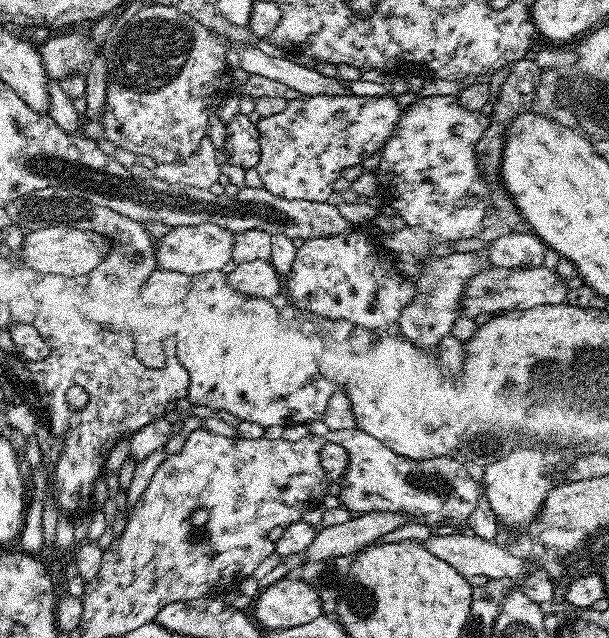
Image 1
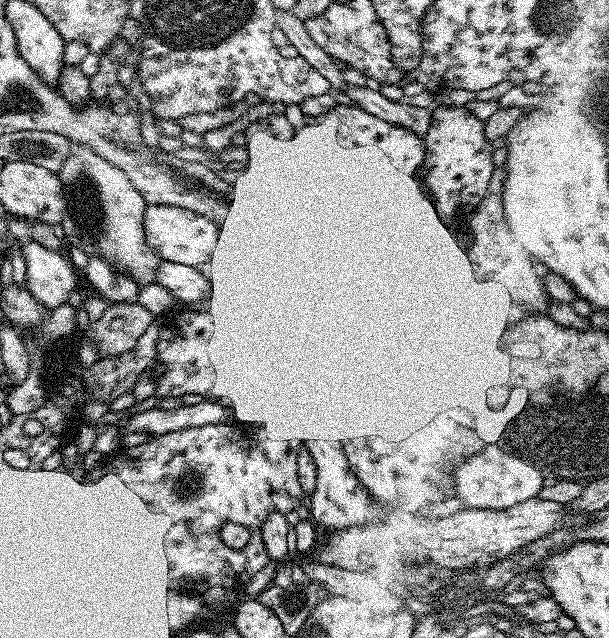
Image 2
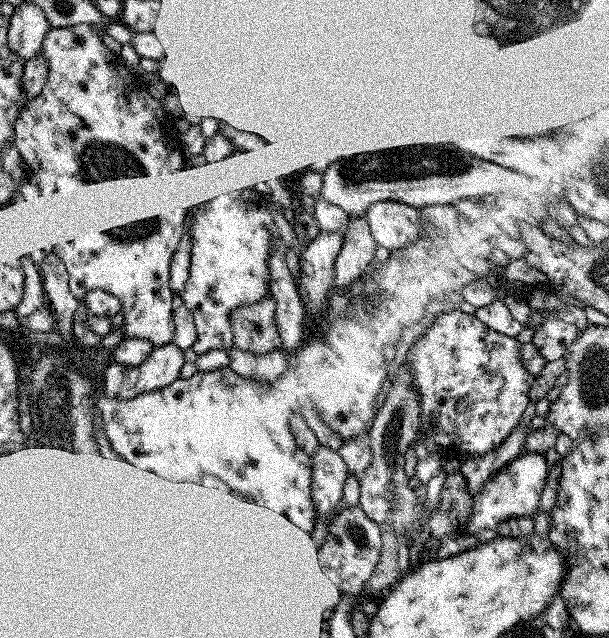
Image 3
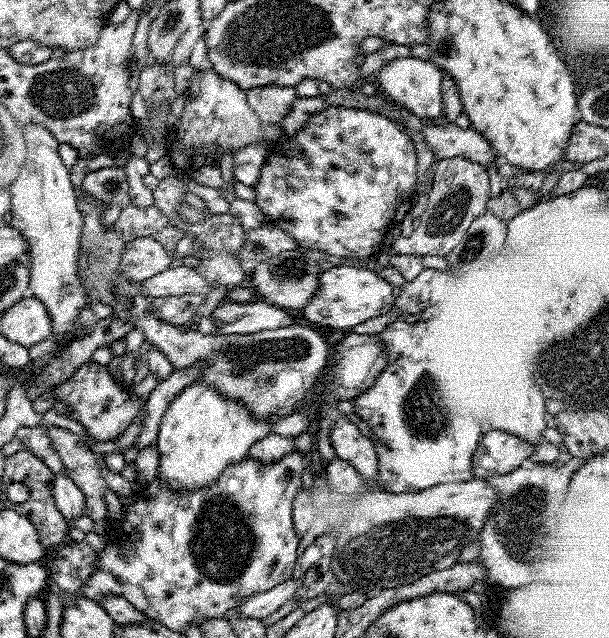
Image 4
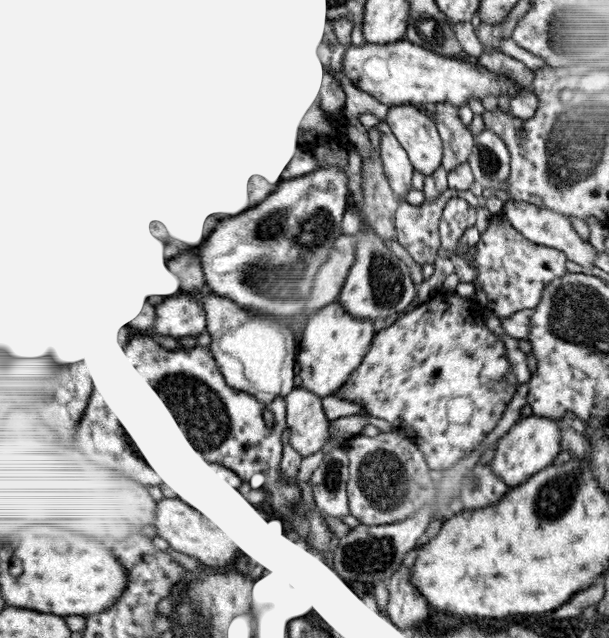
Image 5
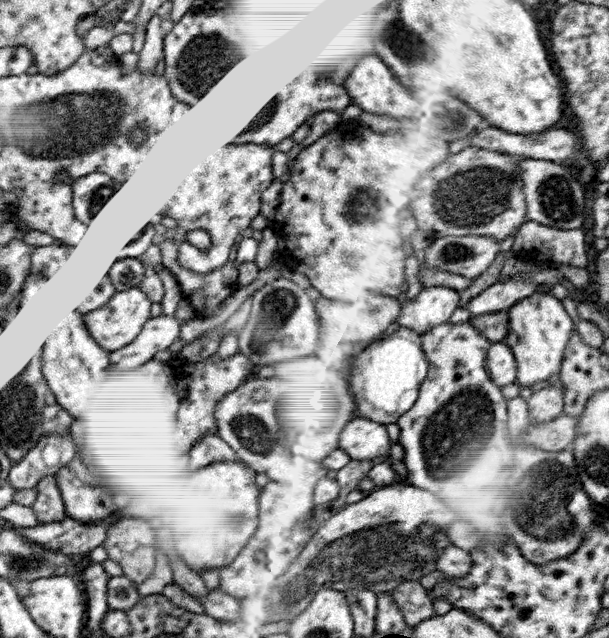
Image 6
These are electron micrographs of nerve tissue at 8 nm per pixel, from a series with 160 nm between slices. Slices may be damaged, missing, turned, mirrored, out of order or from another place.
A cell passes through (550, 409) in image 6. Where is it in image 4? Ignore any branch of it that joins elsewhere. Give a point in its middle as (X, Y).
(501, 452)

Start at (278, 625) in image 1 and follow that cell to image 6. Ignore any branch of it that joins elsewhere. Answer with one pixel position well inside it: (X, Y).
(324, 628)

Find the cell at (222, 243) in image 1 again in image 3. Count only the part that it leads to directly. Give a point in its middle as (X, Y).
(392, 224)

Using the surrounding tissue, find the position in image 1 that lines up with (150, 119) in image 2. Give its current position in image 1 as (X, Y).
(141, 158)

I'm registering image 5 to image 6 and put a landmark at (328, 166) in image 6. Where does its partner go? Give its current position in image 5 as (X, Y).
(484, 371)

